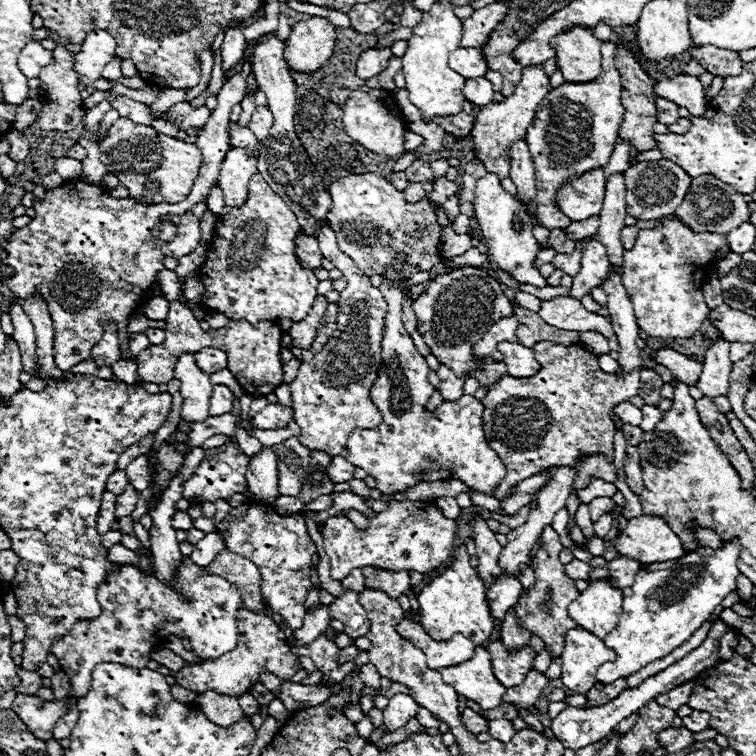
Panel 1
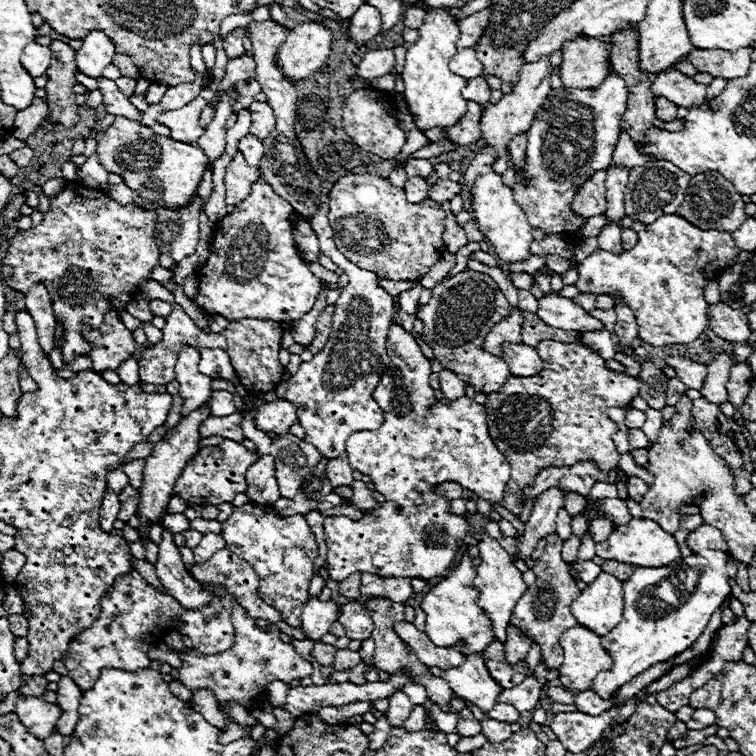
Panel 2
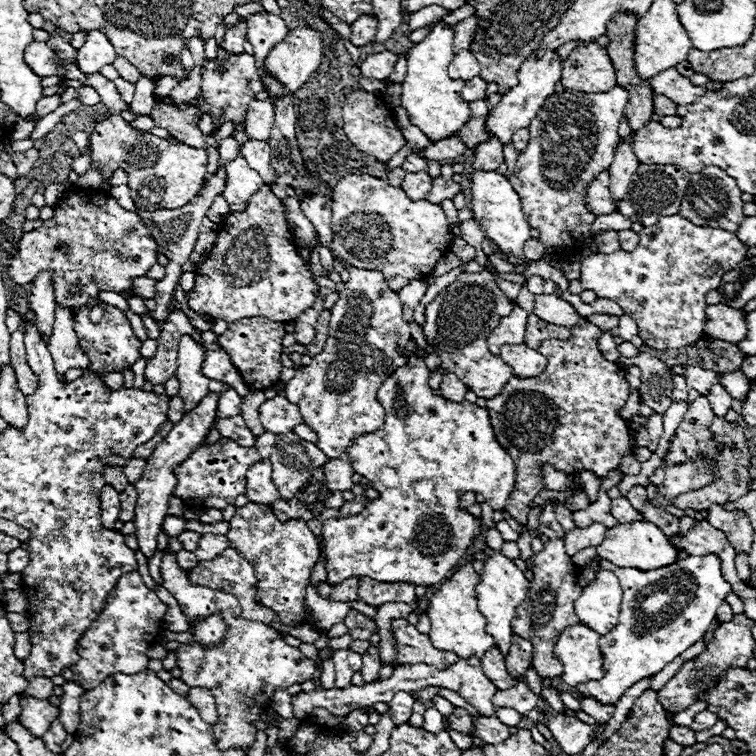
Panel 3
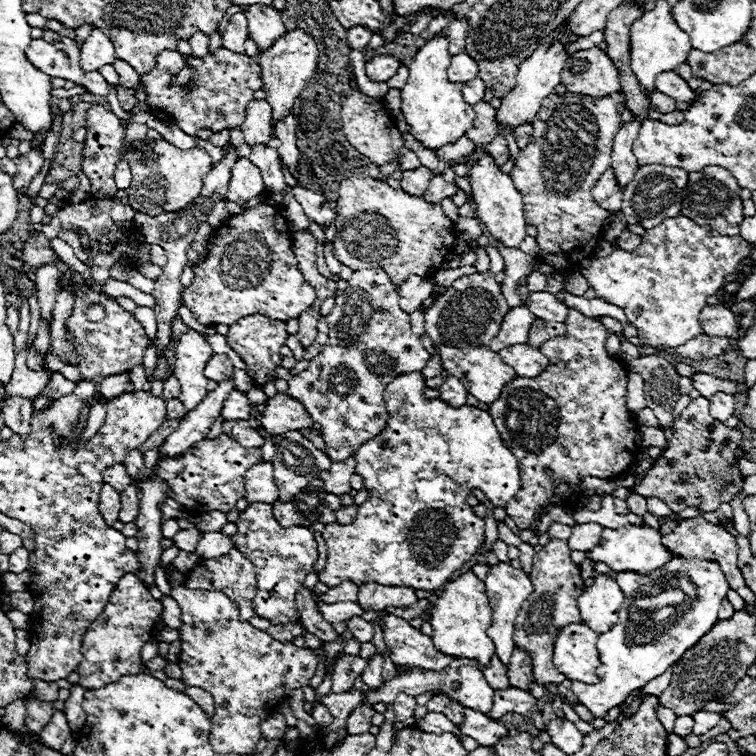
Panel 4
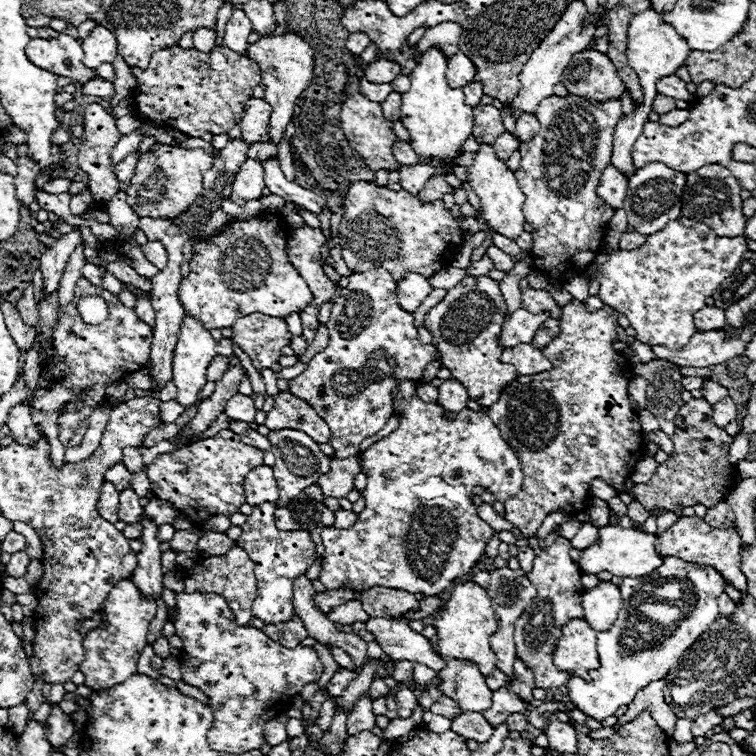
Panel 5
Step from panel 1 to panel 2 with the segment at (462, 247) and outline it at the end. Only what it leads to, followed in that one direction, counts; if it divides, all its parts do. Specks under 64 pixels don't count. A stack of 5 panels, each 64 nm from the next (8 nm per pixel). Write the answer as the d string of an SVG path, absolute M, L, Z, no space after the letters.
M444 202L442 208L446 208L446 232L444 232L444 250L450 254L456 254L456 250L464 244L468 244L464 230L456 222L456 214L450 210L450 202Z

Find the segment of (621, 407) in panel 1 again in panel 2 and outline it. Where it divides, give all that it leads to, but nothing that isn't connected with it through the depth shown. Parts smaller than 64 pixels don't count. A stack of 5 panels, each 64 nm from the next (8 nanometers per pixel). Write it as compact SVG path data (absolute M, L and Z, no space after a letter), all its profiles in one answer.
M628 410L626 412L626 426L628 428L642 428L642 424L646 422L646 414L640 410Z

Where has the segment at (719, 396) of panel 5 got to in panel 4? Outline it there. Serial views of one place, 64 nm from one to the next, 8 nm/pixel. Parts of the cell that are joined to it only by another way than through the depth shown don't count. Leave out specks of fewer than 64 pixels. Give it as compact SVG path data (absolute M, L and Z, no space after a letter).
M696 372L692 376L692 384L694 388L704 396L704 398L712 398L716 392L728 392L728 394L736 394L738 392L738 386L734 382L726 382L726 380L720 380L720 378L714 378L710 374L704 374L704 372Z

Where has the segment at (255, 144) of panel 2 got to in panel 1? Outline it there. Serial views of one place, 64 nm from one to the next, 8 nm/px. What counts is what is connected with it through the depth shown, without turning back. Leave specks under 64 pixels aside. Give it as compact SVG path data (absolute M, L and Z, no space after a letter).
M228 124L228 132L230 132L230 144L236 148L242 148L244 152L248 152L248 156L254 156L254 150L258 146L256 136L248 130L248 128L236 128L236 124Z

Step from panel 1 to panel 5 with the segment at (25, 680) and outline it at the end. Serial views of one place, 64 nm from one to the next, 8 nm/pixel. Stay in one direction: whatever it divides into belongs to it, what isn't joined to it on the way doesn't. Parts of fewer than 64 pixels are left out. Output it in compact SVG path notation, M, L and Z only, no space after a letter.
M44 684L42 694L44 694L44 698L46 698L50 704L58 704L58 702L64 700L66 690L64 690L62 684Z

